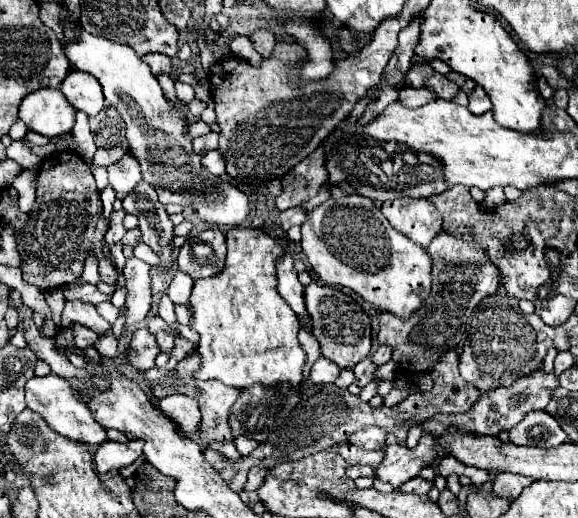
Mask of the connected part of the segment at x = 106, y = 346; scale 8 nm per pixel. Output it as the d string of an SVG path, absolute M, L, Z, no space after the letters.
M108 332L106 336L100 336L100 340L98 340L98 344L96 344L96 350L102 354L102 356L108 356L108 358L114 358L114 356L118 356L118 338L112 334L112 332Z

